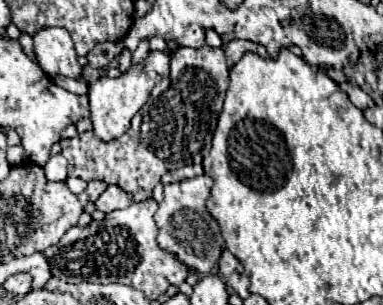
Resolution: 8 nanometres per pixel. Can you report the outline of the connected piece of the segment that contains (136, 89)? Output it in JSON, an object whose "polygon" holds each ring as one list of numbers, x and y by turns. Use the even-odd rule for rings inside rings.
{"polygon":[[150,52,142,64,140,74,138,74,138,64,136,64,136,66,130,66,130,70,118,78,102,76,96,82,92,82,88,98,90,98,90,120,94,126,96,138,100,138,102,142,112,142,118,136,122,136,130,128,132,116,146,104,152,88,168,74,170,74,170,56,162,52]]}

